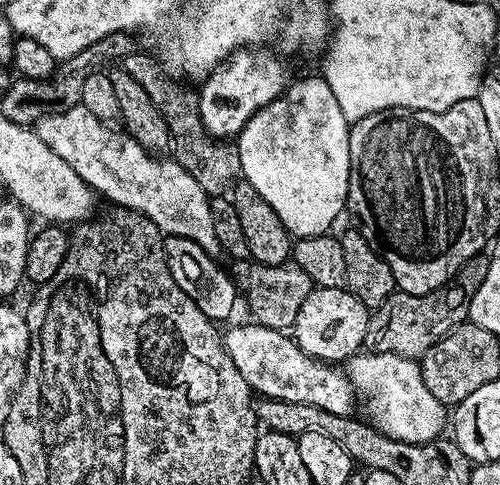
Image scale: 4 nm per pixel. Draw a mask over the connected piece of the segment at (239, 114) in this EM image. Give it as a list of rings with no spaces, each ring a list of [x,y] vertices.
[[[236,51],[222,61],[207,80],[201,81],[197,89],[200,118],[203,119],[207,134],[214,140],[229,141],[237,137],[252,118],[252,114],[282,95],[288,84],[286,68],[270,52],[273,51]]]

